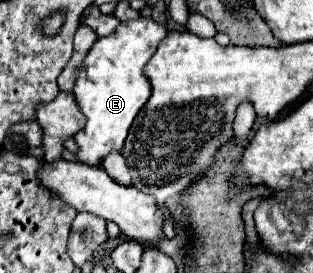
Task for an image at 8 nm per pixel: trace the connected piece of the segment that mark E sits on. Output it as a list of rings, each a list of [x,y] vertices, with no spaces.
[[[135,18],[121,22],[113,34],[97,38],[97,42],[83,60],[73,88],[75,102],[87,118],[87,124],[73,136],[73,140],[77,142],[75,158],[79,162],[89,166],[101,166],[111,152],[123,150],[123,142],[127,138],[131,122],[151,94],[151,84],[147,82],[143,68],[155,54],[165,34],[167,28],[155,24],[153,18]]]

